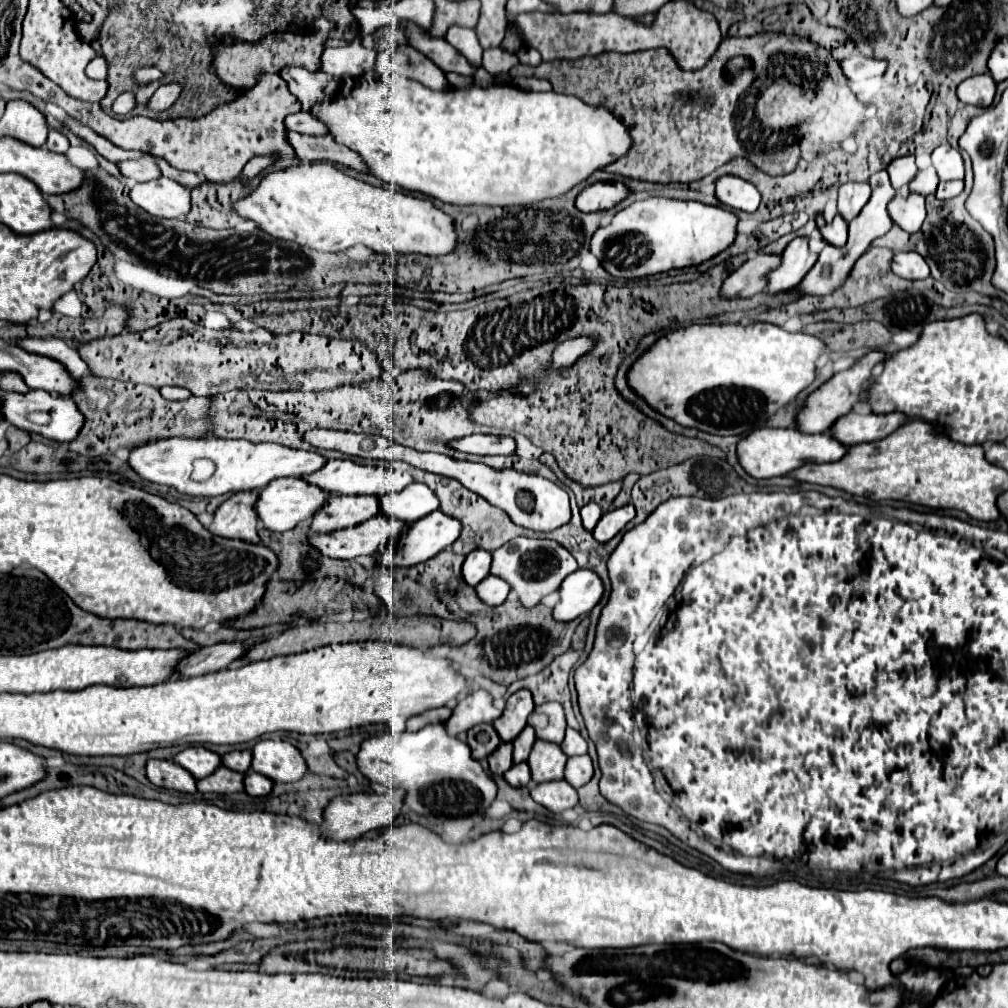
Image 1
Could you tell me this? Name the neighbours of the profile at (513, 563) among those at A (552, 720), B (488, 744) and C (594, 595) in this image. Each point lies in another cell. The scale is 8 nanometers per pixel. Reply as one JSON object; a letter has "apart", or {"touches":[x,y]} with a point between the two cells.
{"A":"apart","B":"apart","C":{"touches":[565,577]}}

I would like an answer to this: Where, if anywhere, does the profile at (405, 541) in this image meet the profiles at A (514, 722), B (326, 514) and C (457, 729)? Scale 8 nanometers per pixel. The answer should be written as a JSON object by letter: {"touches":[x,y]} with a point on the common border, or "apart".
{"A":"apart","B":"apart","C":"apart"}

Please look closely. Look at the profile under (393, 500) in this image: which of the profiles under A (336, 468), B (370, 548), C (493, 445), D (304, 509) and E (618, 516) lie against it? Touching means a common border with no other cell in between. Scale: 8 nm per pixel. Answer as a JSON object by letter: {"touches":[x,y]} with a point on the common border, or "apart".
{"A":{"touches":[397,491]},"B":{"touches":[394,518]},"C":"apart","D":"apart","E":"apart"}

